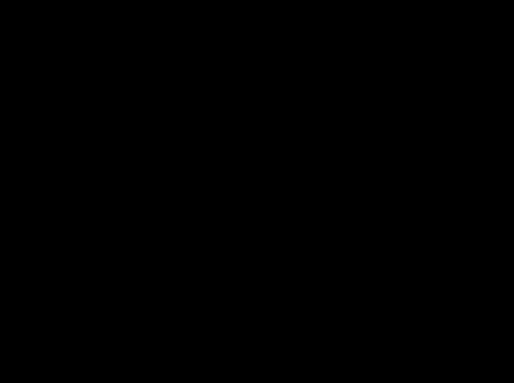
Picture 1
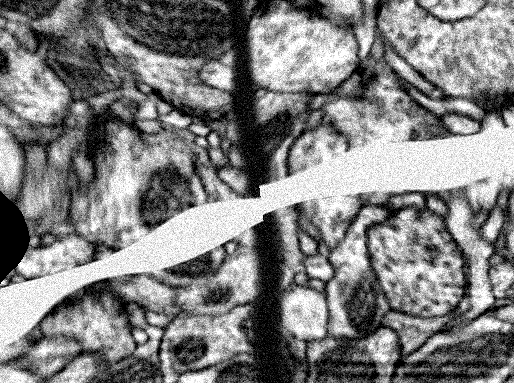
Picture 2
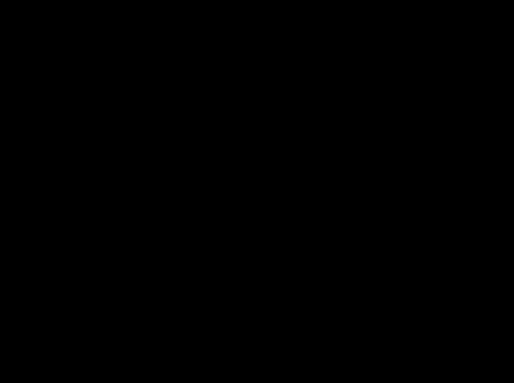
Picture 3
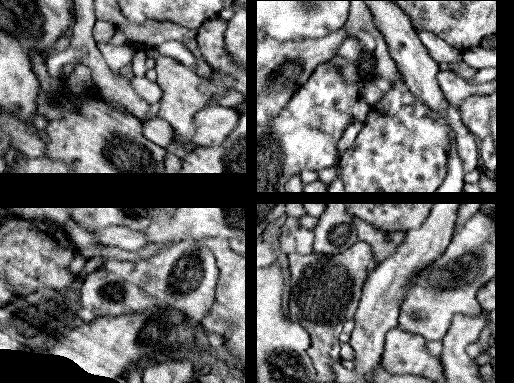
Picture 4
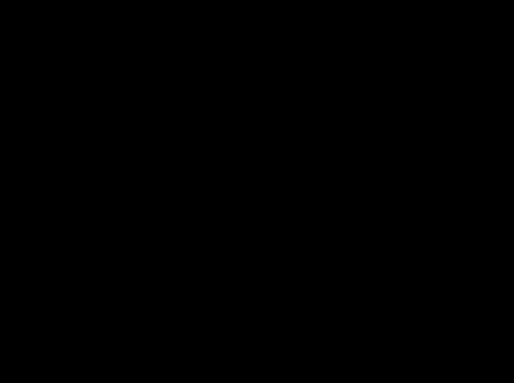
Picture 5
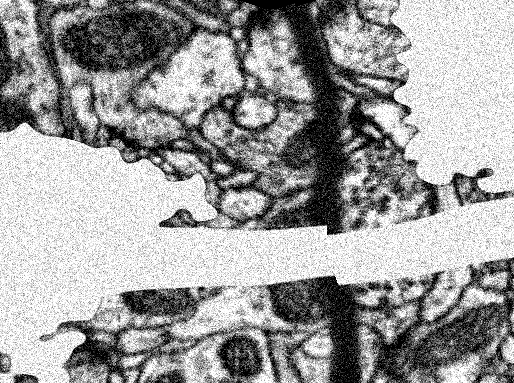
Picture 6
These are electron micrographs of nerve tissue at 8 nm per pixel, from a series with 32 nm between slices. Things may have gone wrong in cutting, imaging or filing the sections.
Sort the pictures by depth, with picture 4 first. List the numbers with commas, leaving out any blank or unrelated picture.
4, 6, 2

